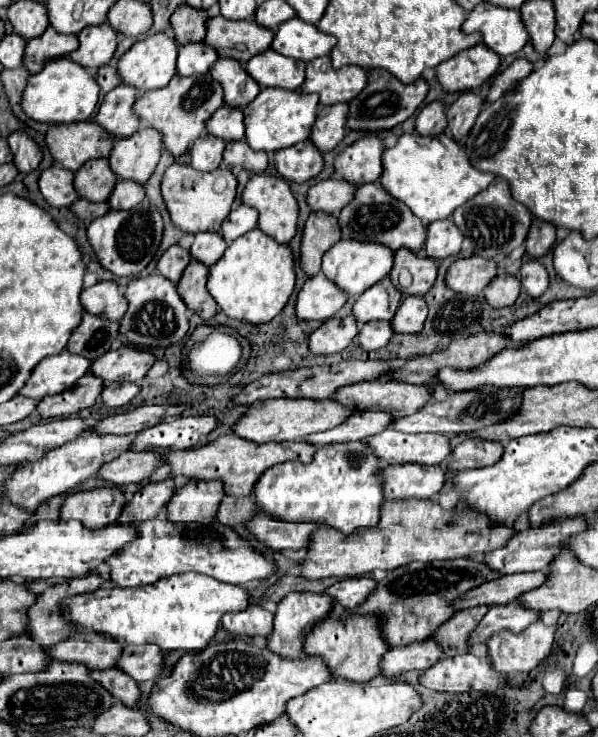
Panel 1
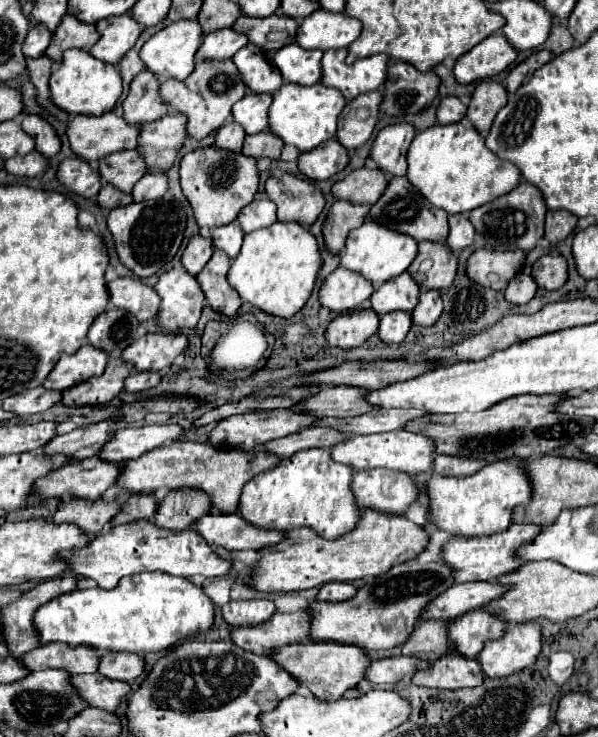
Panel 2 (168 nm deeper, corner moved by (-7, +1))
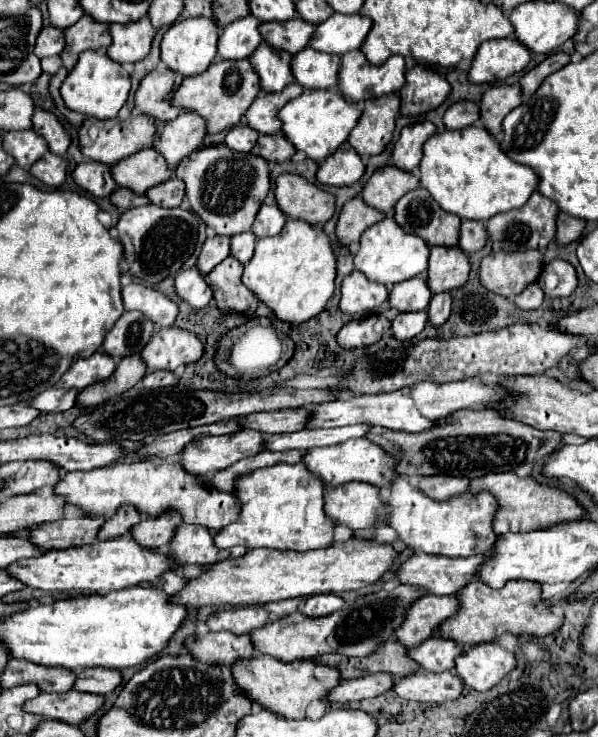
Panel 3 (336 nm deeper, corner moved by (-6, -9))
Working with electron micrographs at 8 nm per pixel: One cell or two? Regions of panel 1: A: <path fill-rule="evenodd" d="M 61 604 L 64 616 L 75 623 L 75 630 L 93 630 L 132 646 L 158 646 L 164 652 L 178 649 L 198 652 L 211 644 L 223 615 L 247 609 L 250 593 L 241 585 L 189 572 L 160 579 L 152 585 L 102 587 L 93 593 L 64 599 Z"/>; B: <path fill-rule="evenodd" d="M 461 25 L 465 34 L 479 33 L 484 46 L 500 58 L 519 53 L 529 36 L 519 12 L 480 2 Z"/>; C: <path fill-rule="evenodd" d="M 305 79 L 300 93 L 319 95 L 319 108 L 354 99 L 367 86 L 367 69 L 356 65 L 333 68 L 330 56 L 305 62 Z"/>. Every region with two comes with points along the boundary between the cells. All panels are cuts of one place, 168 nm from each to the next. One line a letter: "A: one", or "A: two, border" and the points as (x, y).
A: one
B: one
C: one

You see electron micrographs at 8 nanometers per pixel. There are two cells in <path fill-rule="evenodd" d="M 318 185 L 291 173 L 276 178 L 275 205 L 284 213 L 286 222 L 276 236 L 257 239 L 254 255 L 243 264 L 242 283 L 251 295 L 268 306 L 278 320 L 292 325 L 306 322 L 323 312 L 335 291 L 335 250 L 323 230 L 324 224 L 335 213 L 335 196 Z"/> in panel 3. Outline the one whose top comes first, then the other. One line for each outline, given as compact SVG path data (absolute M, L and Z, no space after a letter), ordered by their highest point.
M280 174L274 188L275 205L286 219L303 220L316 228L324 227L335 213L335 196L318 185L297 174Z
M286 219L280 233L256 241L254 255L243 264L242 283L278 320L292 325L306 322L325 310L334 294L337 263L331 240L323 227Z

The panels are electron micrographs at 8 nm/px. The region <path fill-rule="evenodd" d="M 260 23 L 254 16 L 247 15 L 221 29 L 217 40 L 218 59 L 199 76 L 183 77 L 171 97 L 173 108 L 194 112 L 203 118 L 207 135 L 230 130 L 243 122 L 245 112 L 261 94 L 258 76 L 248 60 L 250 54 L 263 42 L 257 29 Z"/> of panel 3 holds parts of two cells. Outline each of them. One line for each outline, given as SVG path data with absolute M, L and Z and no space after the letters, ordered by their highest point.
M252 15L231 22L219 31L217 40L217 58L222 60L248 59L250 54L261 44L258 33L261 21Z
M248 59L213 61L199 76L183 77L174 91L170 104L173 108L194 112L206 125L206 134L218 134L243 122L245 112L261 94L259 79Z

